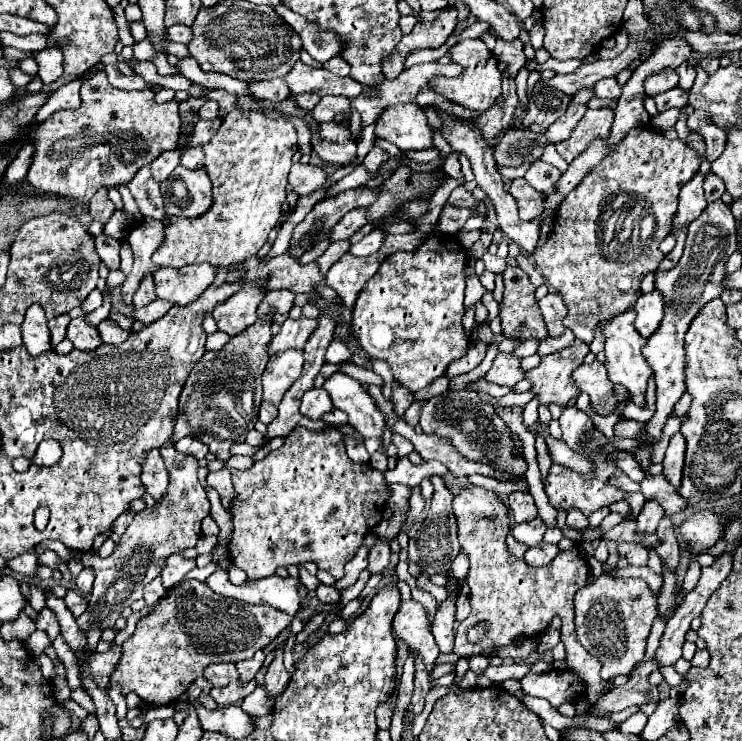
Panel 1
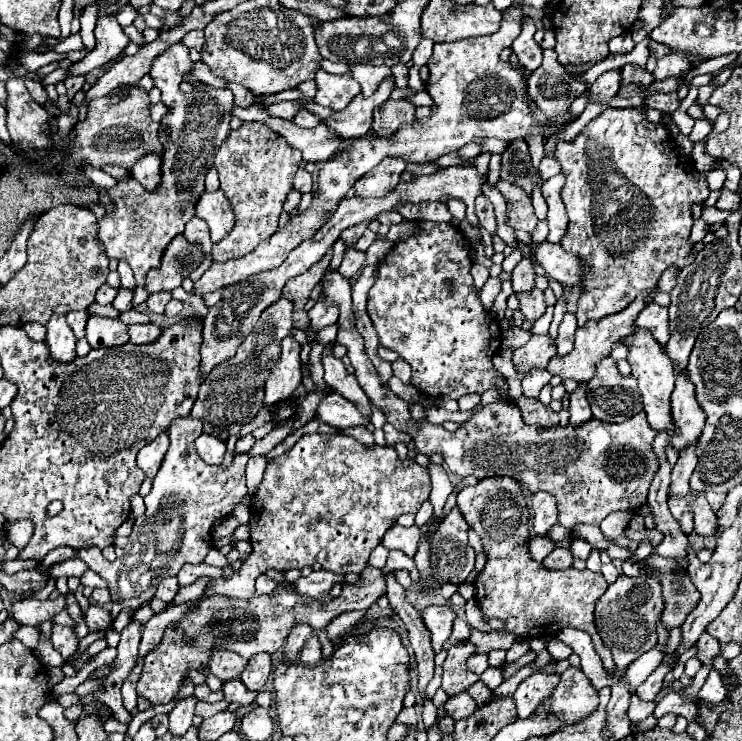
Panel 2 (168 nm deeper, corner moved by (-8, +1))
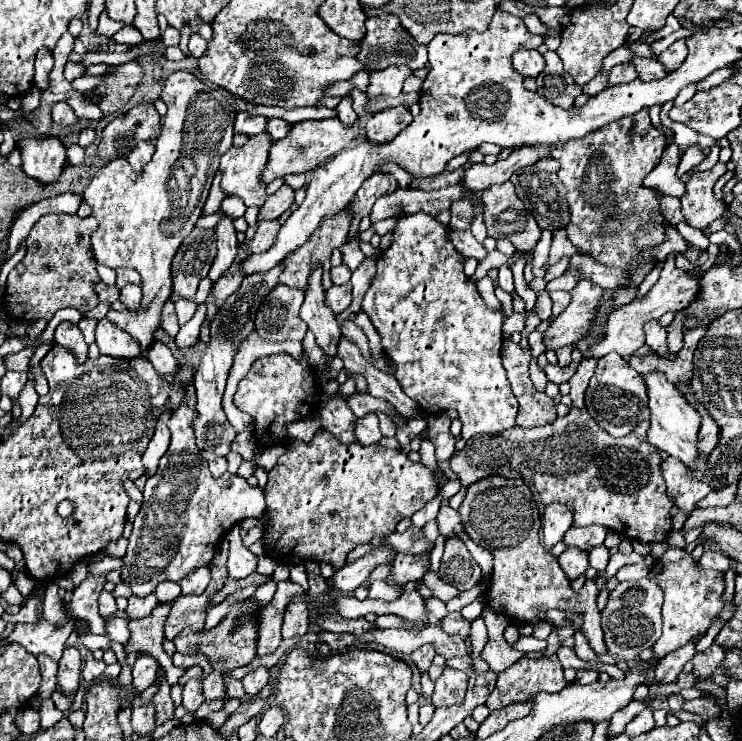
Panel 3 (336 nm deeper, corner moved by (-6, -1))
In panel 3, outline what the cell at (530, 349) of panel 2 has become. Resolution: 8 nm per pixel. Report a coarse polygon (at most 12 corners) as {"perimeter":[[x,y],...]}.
{"perimeter":[[580,280],[544,332],[548,350],[576,346],[596,320],[602,288]]}

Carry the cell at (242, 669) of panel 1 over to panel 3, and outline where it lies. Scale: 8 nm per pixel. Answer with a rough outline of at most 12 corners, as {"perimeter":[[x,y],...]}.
{"perimeter":[[258,668],[242,678],[244,690],[256,696],[268,684],[268,670]]}

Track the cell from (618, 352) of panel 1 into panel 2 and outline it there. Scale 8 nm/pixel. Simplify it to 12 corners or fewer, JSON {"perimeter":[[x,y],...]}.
{"perimeter":[[634,326],[626,360],[654,430],[674,434],[672,360]]}

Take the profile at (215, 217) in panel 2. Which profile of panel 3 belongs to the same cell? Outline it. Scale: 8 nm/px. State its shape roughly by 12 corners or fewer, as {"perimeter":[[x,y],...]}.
{"perimeter":[[232,218],[216,226],[218,254],[208,278],[218,278],[232,266],[238,240]]}

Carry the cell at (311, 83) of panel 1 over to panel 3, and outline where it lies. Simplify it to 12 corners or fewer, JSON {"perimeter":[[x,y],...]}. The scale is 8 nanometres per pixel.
{"perimeter":[[350,98],[336,106],[340,122],[346,126],[358,120]]}

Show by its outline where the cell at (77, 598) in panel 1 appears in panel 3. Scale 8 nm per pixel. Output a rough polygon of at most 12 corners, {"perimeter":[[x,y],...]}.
{"perimeter":[[110,618],[106,636],[124,646],[130,638],[128,618]]}

